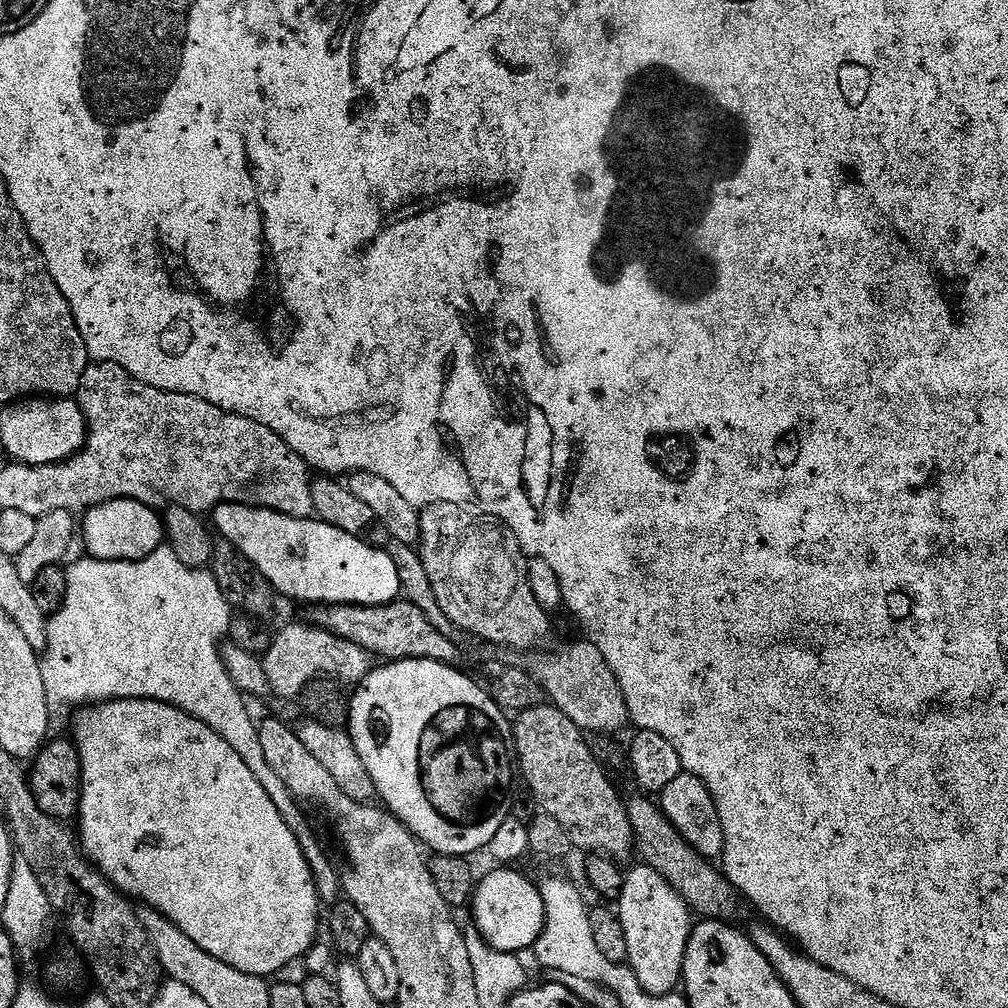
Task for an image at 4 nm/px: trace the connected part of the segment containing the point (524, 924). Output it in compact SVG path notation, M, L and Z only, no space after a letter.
M496 866L493 872L488 872L476 885L476 895L470 901L472 908L471 919L482 938L493 947L494 950L524 954L524 951L535 949L538 938L544 932L544 903L539 887L531 884L520 872L515 872L512 866Z

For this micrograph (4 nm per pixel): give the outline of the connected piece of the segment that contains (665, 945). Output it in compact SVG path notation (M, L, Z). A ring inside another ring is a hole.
M643 862L623 877L616 915L626 938L626 962L644 990L664 996L675 991L683 977L685 950L694 927L692 911L671 886L661 881L658 872Z

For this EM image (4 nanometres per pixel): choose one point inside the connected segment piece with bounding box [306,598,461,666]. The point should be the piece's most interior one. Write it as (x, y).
(400, 630)

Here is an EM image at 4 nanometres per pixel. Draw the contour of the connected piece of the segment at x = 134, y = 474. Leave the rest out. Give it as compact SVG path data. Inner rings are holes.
M92 362L85 367L80 379L78 403L88 421L87 441L72 459L64 461L63 464L56 464L56 474L64 474L64 480L70 480L70 484L72 484L72 486L68 486L68 496L76 496L77 510L96 508L108 500L134 500L136 503L145 504L147 508L153 510L164 510L169 506L175 506L177 508L189 508L190 511L197 514L211 513L220 504L249 504L255 508L269 508L287 516L308 518L313 515L312 482L314 476L308 463L281 436L274 434L274 430L254 422L250 418L239 416L237 412L222 410L197 396L158 390L154 386L135 380L129 372L122 370L117 364L107 362Z

